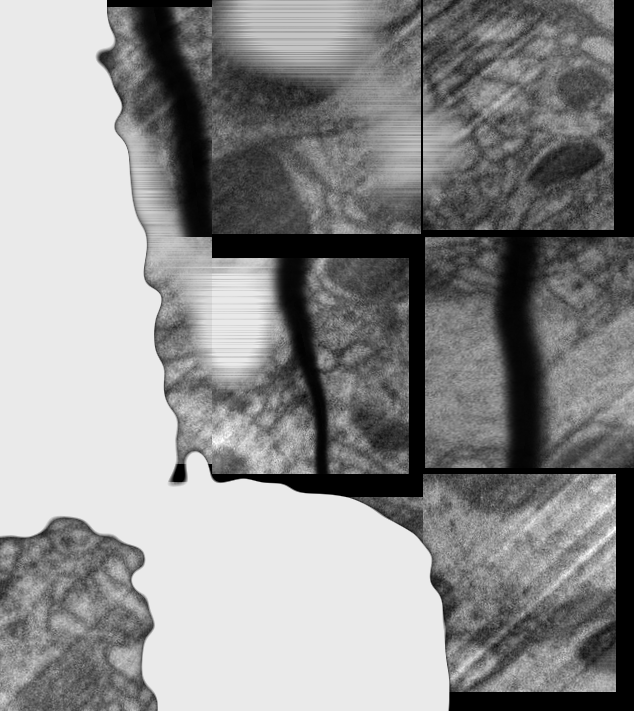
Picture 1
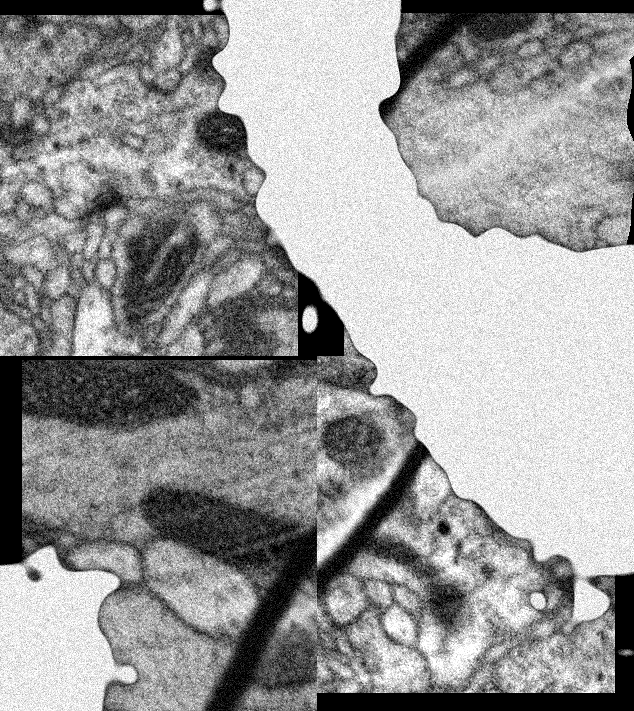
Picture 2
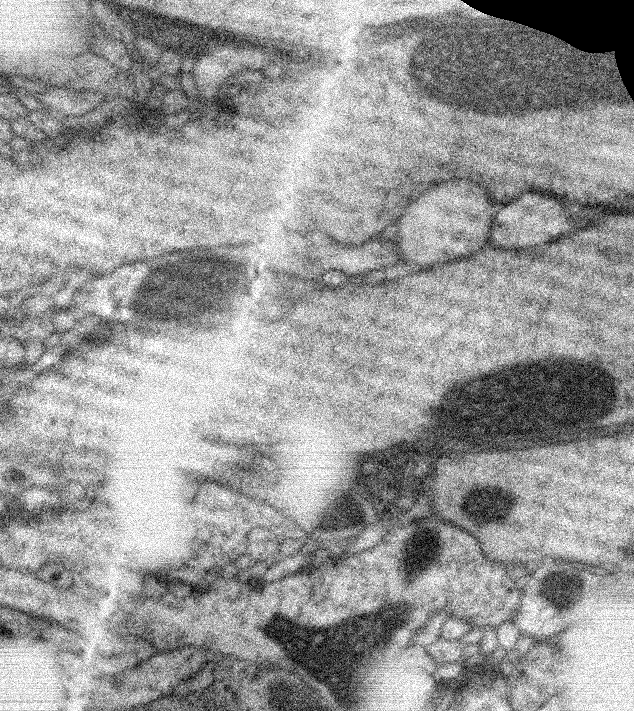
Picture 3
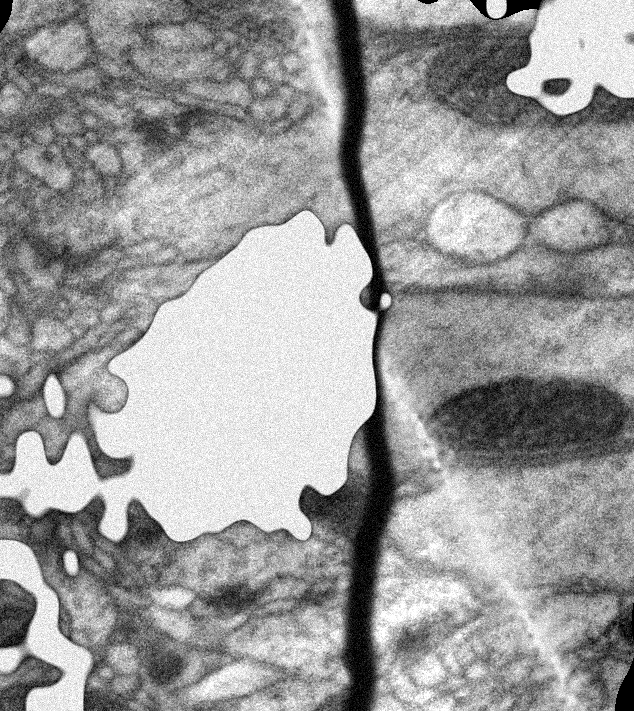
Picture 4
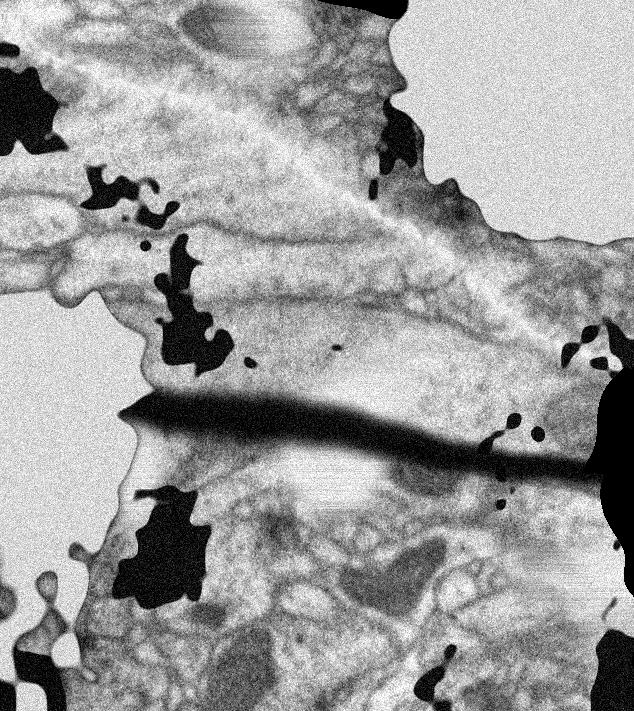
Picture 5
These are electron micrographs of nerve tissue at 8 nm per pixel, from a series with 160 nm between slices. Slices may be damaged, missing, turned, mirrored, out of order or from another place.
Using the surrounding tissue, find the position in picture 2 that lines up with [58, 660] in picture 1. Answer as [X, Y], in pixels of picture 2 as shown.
[528, 639]

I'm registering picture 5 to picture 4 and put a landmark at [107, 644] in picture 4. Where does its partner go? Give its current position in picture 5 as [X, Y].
[464, 574]

